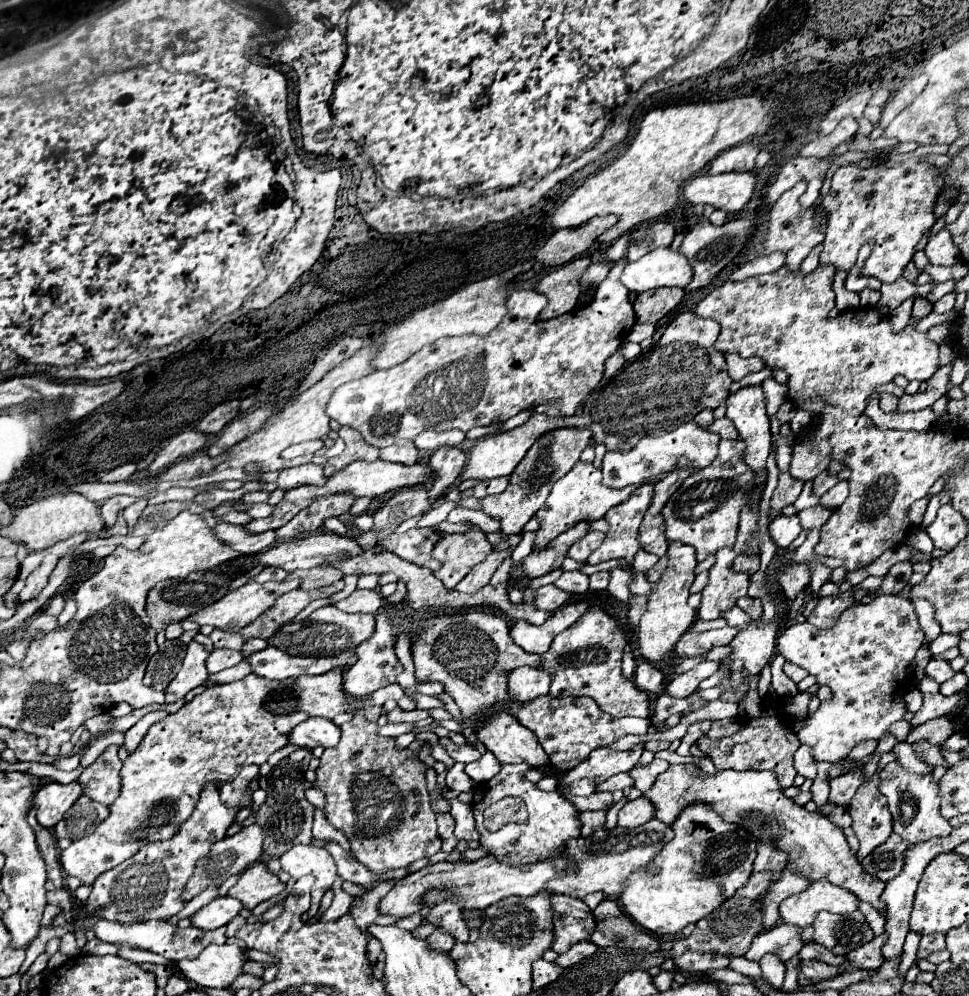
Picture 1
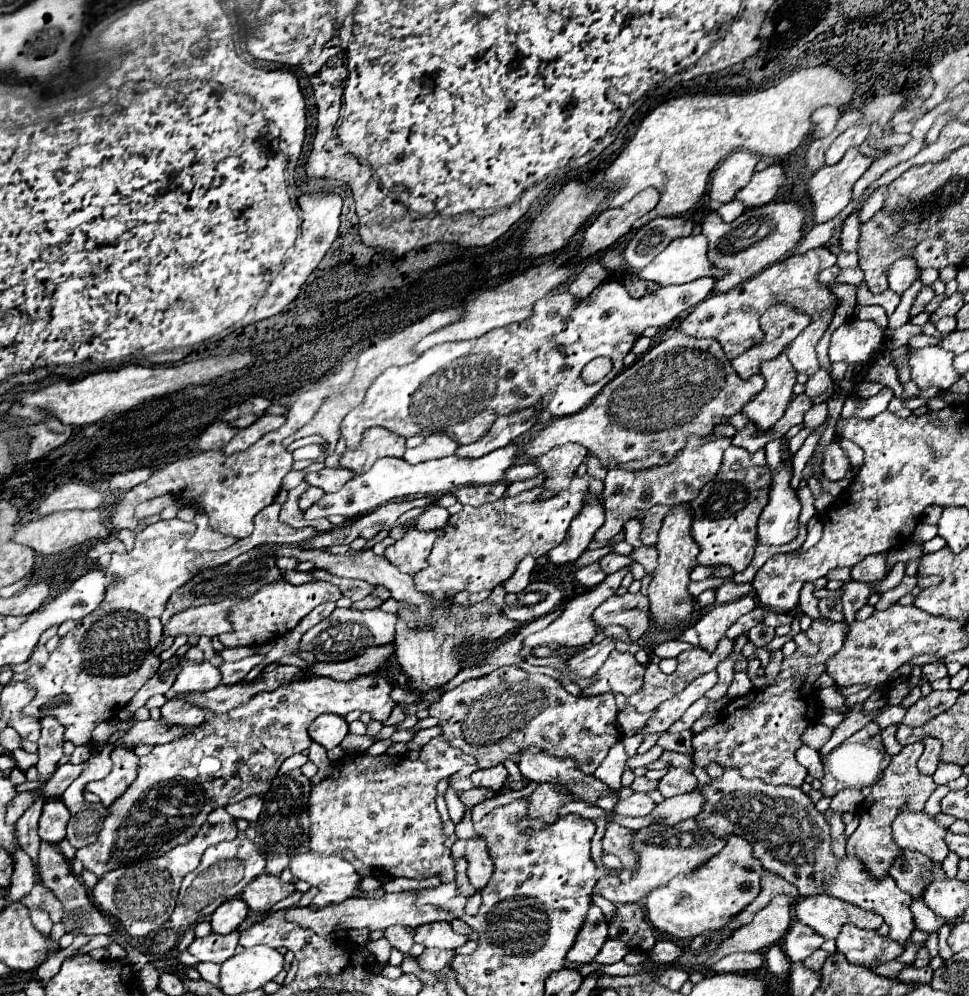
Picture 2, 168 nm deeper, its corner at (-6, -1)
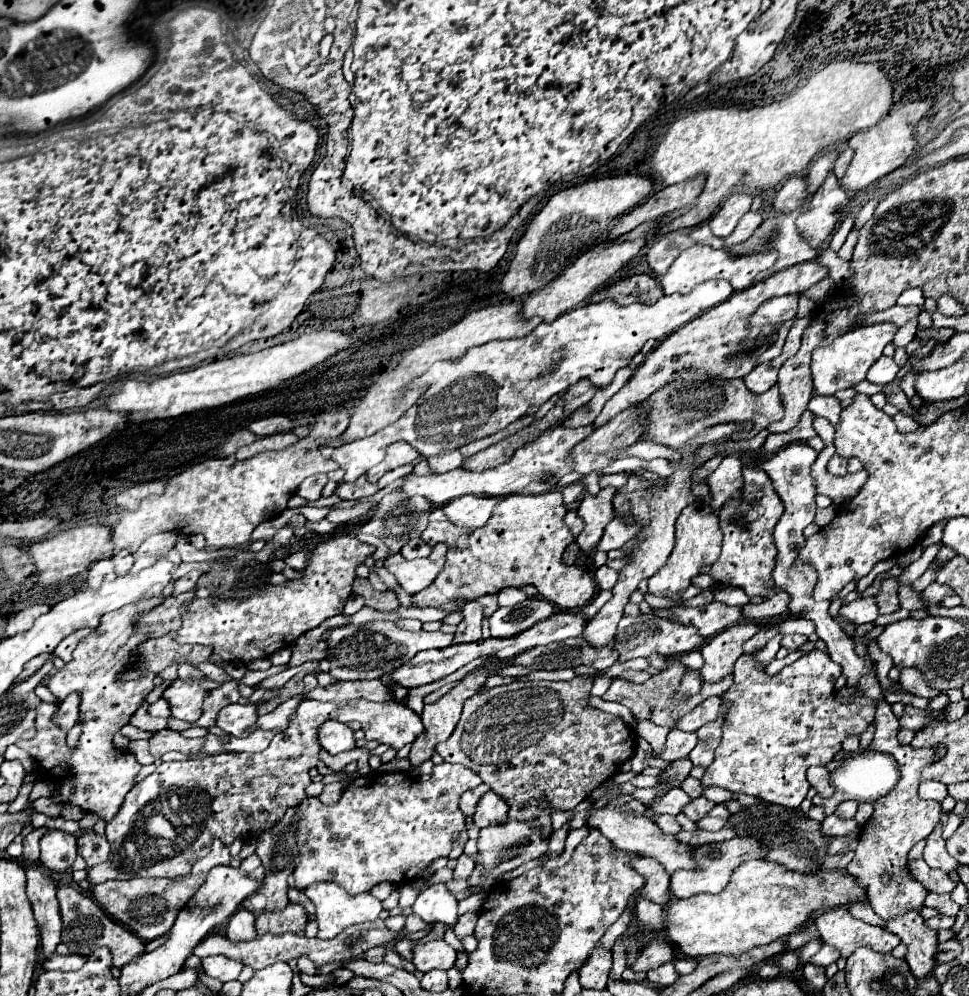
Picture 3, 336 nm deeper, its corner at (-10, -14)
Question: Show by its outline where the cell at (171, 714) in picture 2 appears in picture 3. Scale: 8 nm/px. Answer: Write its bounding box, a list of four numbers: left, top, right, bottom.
[217,705,257,737]

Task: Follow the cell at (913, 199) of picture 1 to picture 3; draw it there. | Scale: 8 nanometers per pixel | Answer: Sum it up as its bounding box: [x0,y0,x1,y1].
[897,287,925,309]

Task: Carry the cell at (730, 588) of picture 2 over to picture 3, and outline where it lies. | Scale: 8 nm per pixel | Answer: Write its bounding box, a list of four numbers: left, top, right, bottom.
[743,593,787,621]

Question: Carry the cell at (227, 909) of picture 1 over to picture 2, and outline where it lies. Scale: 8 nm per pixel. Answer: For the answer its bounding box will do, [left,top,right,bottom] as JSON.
[211,898,249,934]

